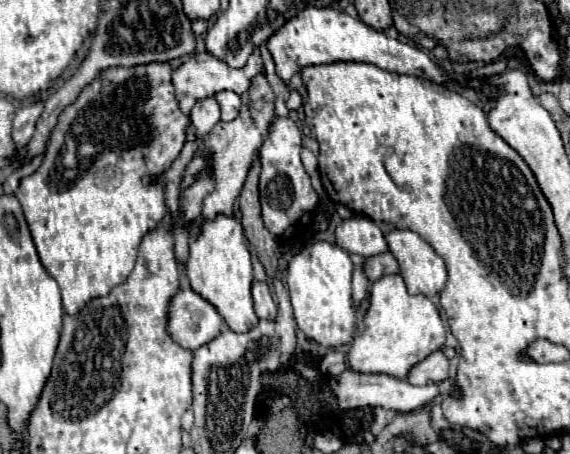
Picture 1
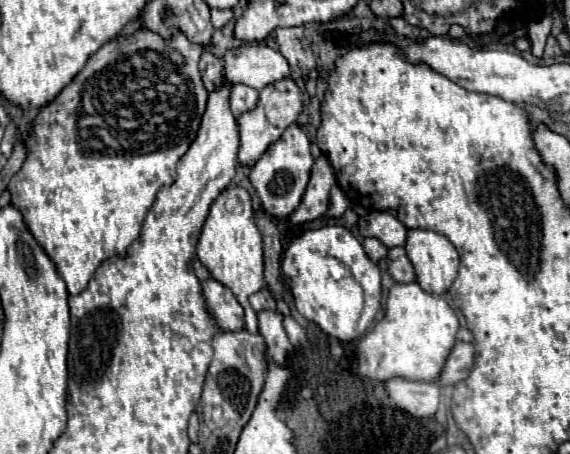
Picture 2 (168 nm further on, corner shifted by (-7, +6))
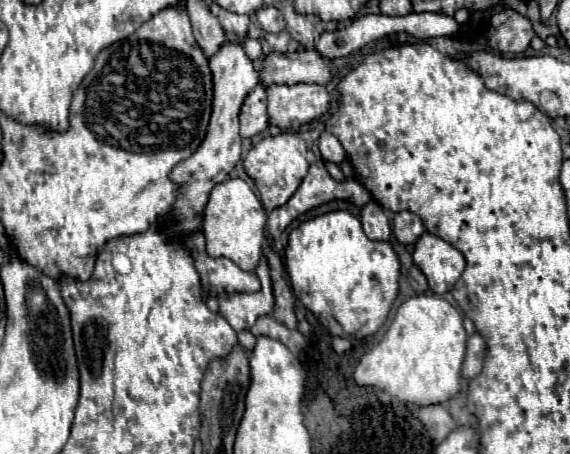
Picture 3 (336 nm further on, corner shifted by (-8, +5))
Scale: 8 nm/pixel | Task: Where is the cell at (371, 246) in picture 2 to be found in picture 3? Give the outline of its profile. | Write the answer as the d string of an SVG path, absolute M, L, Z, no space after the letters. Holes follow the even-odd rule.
M369 202L363 206L361 210L361 224L363 230L369 238L379 240L379 242L387 242L391 238L391 226L389 226L389 218L385 216L383 208L377 202Z

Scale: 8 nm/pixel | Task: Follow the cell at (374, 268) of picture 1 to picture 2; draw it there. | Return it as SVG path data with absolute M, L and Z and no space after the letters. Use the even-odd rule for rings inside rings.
M392 247L388 251L388 271L398 283L414 283L416 281L414 267L412 267L404 247Z

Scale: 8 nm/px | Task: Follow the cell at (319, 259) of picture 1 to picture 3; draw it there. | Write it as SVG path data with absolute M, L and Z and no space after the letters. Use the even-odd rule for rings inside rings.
M329 212L303 222L289 234L287 248L284 250L285 268L293 294L301 304L321 320L321 324L339 338L365 338L375 334L391 310L393 300L399 292L399 260L389 242L373 242L363 234L361 222L345 212Z

